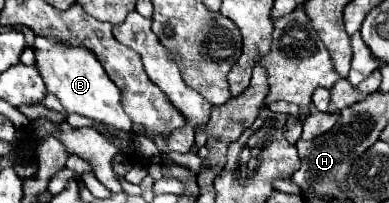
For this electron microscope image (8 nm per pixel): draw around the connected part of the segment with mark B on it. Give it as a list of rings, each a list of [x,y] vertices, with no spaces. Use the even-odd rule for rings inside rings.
[[[37,36],[35,58],[37,58],[35,66],[39,68],[47,90],[59,98],[59,102],[63,104],[67,112],[73,112],[91,120],[99,120],[117,132],[135,134],[133,124],[121,104],[121,90],[109,80],[99,60],[87,48],[73,48],[69,44],[57,44],[49,38]]]

